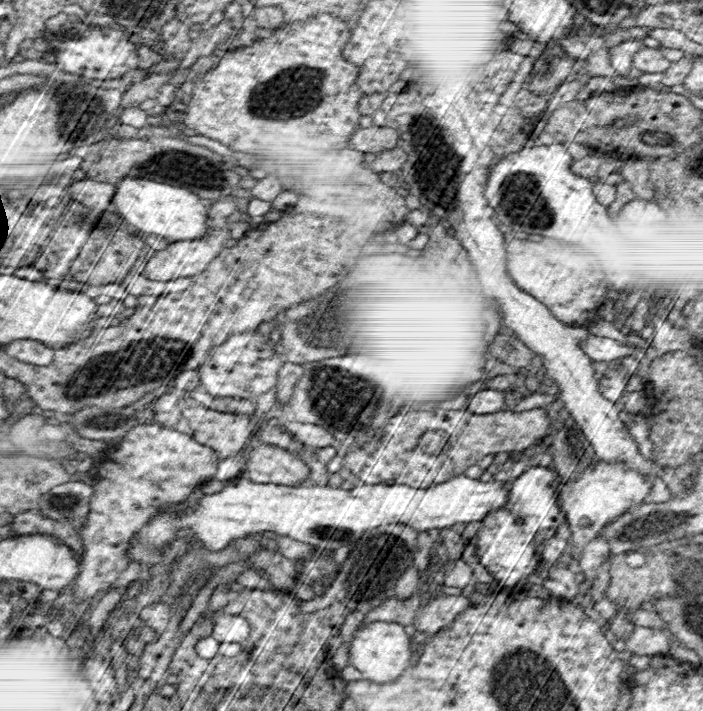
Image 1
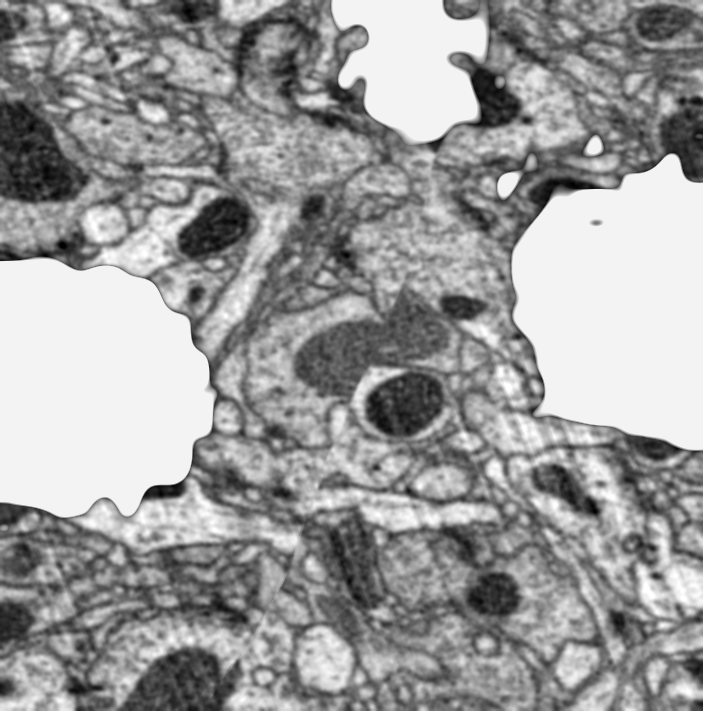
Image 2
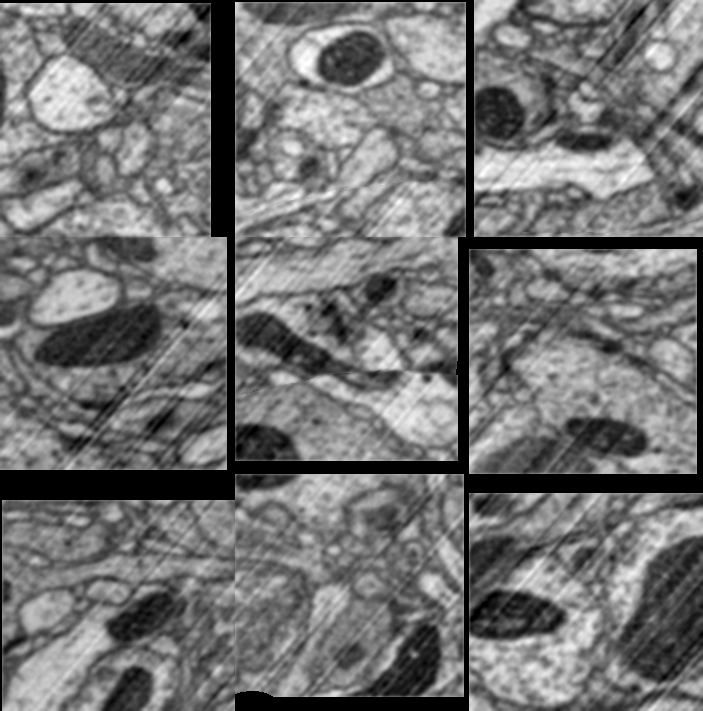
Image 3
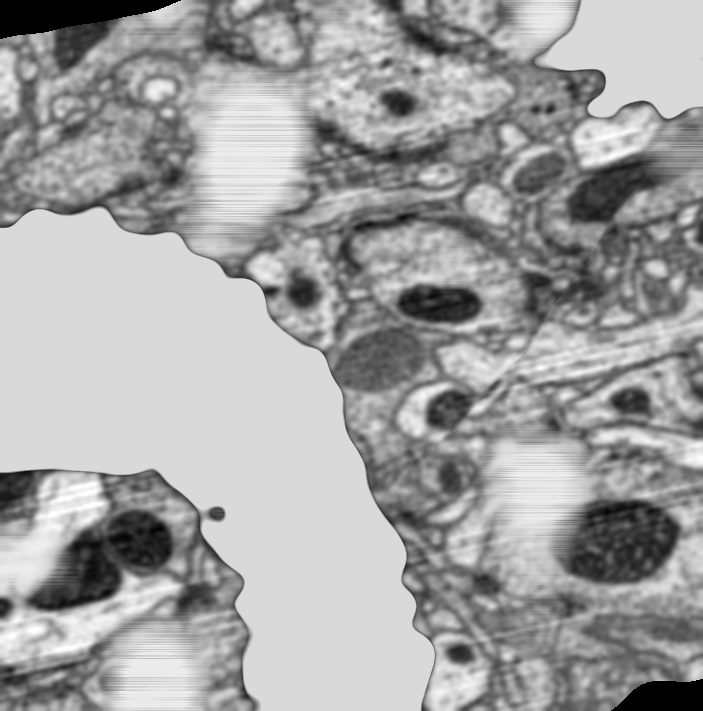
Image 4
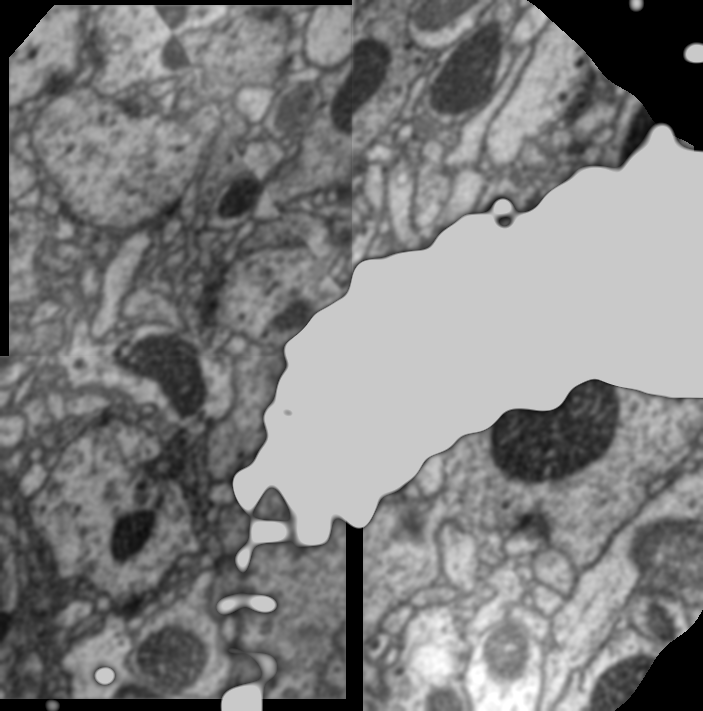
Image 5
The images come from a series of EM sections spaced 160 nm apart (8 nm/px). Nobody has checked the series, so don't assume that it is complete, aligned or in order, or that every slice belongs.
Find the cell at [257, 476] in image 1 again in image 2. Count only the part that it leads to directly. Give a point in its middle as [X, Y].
[445, 482]

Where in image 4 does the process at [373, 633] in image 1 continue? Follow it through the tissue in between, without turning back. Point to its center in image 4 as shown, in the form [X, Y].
[450, 673]

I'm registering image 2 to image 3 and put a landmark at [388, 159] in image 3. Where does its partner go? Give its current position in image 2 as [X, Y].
[427, 508]

